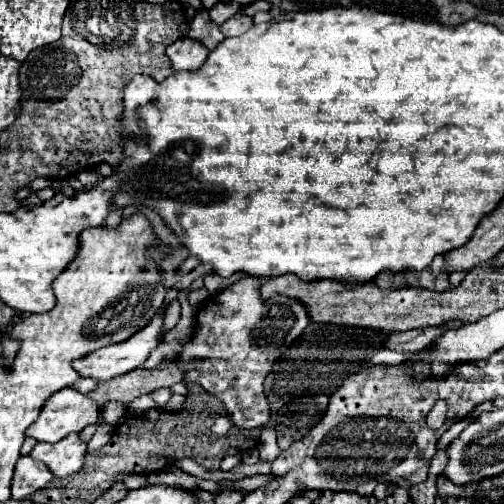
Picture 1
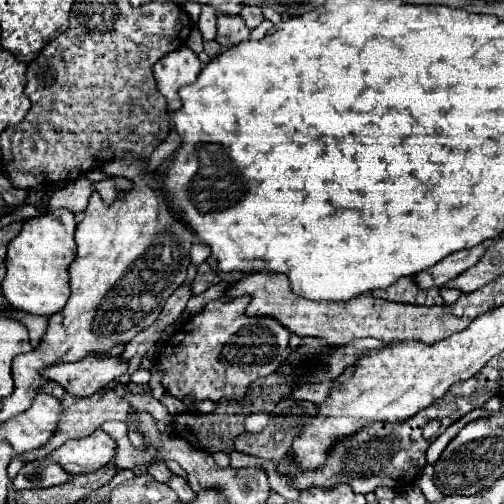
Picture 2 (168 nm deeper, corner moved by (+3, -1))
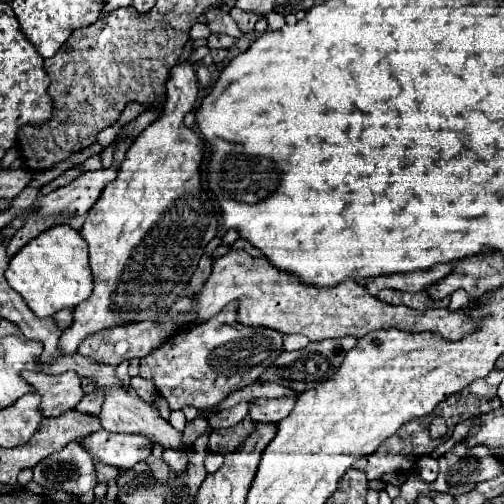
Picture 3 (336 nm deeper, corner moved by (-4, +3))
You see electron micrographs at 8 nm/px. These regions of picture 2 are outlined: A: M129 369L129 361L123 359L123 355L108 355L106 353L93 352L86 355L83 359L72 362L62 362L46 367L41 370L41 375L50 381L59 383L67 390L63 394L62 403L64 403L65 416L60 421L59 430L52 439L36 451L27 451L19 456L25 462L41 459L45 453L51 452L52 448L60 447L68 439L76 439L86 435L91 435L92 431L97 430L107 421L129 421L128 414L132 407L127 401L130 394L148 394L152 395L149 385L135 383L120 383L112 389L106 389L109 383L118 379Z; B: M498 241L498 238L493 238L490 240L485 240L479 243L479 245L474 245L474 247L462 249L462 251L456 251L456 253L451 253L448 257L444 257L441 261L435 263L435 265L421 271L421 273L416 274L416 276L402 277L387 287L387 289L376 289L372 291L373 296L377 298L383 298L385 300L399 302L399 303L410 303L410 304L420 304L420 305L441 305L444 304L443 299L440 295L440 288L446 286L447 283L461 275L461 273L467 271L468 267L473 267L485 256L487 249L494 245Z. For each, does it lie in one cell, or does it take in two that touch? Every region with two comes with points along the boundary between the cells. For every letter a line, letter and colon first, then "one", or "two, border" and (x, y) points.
A: two, border (105, 388), (103, 387), (85, 396), (67, 393)
B: two, border (415, 277), (414, 280), (421, 288), (429, 288), (434, 285), (440, 287)

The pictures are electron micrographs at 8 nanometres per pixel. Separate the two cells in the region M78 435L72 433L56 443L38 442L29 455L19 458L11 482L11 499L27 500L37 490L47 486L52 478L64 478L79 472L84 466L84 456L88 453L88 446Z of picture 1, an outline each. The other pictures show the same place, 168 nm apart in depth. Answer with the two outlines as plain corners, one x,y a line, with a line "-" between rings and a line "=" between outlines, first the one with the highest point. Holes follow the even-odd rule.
72,433
56,443
38,442
29,456
48,466
57,478
70,476
84,466
84,456
88,453
87,443
78,435
=
27,455
17,460
11,482
11,499
27,500
37,490
43,489
55,476
40,461

